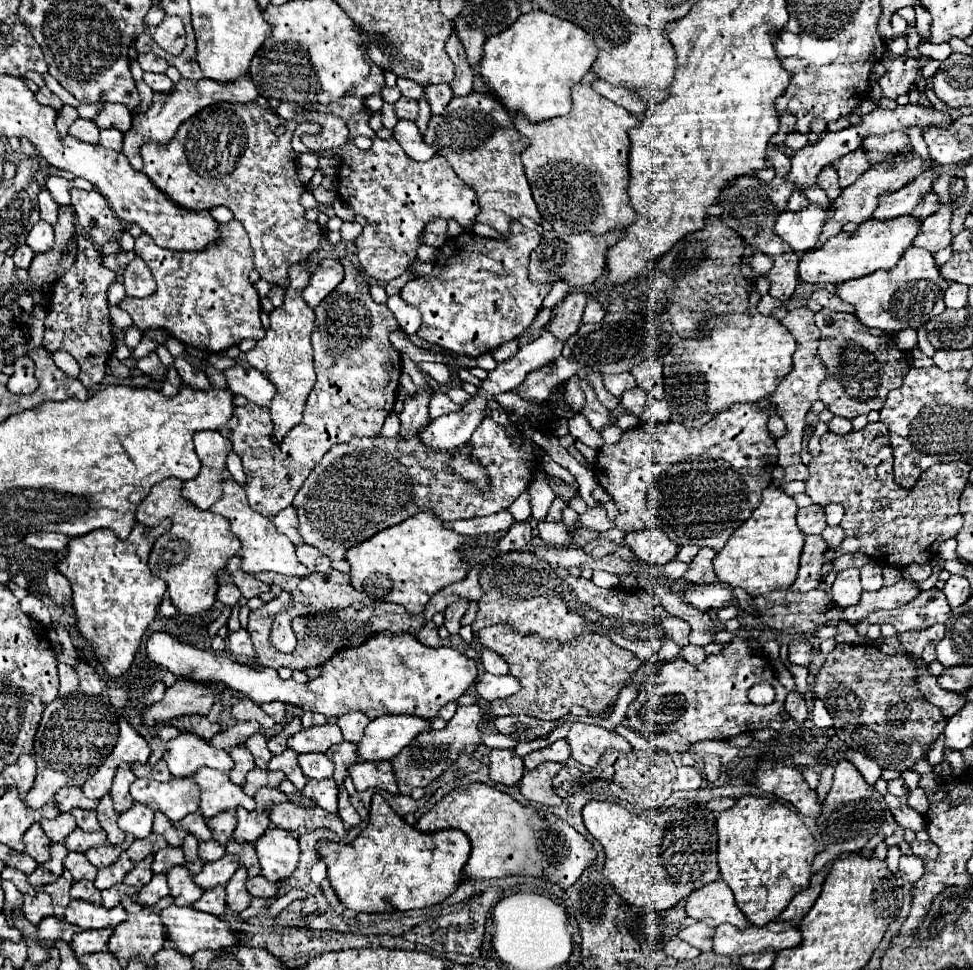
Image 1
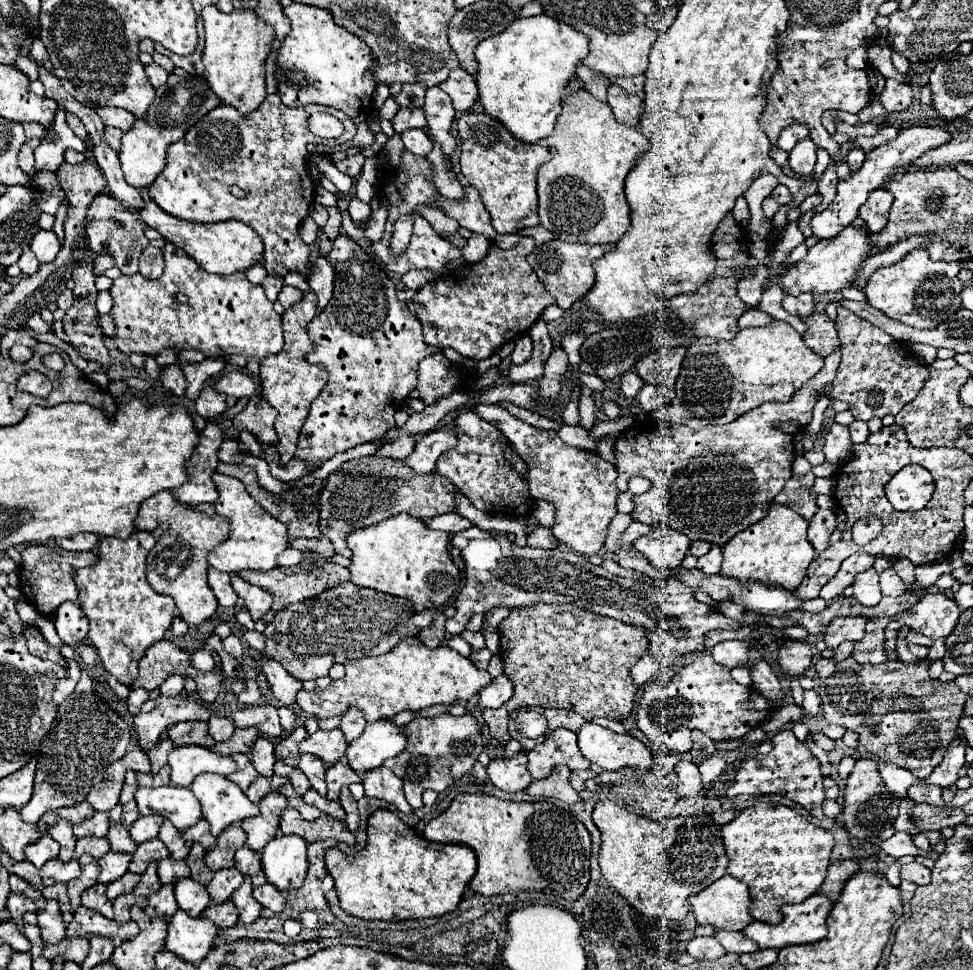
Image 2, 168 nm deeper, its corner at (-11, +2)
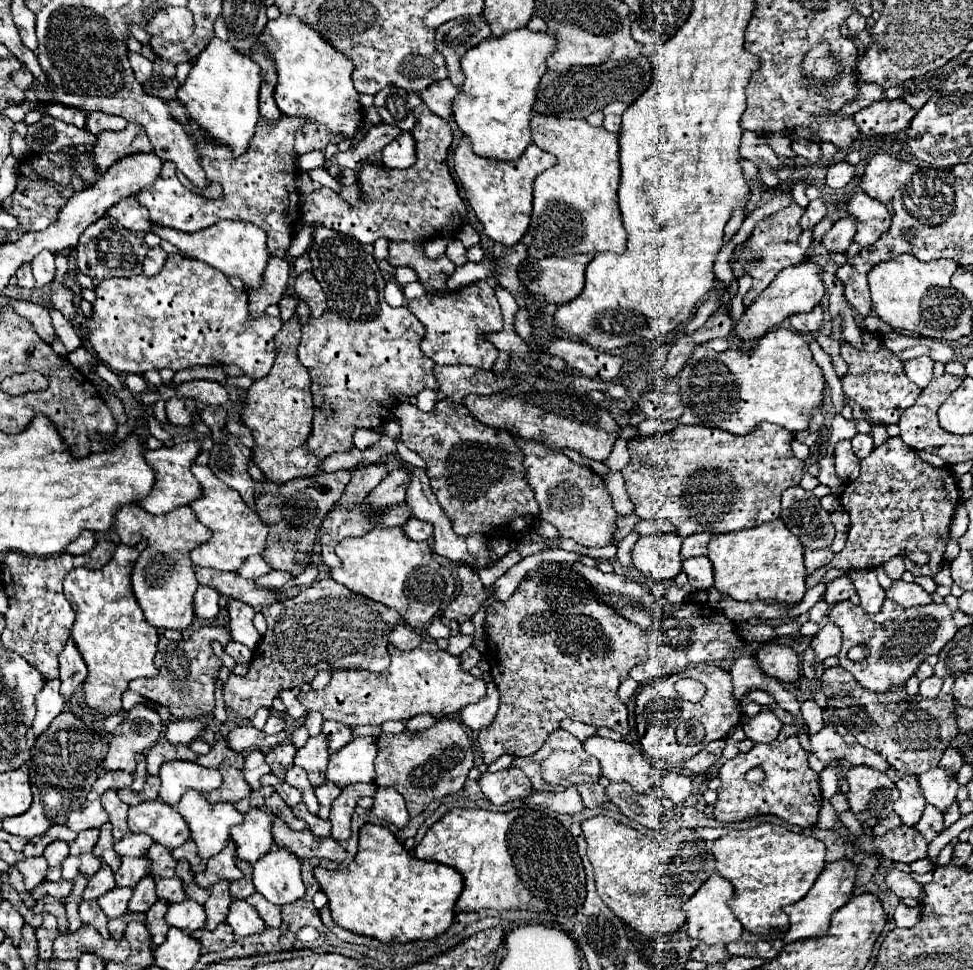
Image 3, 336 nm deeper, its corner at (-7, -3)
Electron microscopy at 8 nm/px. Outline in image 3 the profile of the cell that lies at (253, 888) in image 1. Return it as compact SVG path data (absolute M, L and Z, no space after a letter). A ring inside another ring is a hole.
M251 894L247 898L247 902L259 912L261 920L269 926L269 928L279 928L281 926L281 910L277 906L271 906L265 898L261 898L261 894Z

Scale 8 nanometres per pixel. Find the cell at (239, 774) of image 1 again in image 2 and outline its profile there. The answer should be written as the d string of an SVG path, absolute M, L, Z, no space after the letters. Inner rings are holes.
M233 755L233 759L237 761L237 771L233 775L229 775L229 779L233 783L237 783L243 791L247 791L247 787L251 785L253 779L257 779L257 771L253 769L251 761L247 755Z

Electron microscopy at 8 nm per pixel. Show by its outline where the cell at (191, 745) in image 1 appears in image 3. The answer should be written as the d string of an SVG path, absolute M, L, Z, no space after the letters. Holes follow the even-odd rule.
M165 762L161 766L159 778L159 798L171 806L177 806L187 790L209 794L221 786L221 772L203 768L197 762Z

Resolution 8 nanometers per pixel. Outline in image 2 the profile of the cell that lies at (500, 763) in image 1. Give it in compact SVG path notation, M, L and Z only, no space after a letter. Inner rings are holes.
M503 749L497 751L497 757L491 759L487 767L487 775L491 783L503 791L523 791L533 781L531 773L527 771L527 755L523 751L515 753L513 757L503 757Z

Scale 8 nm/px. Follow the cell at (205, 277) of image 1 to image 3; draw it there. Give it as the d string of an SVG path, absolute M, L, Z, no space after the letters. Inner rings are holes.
M169 254L165 266L161 268L159 274L155 276L145 276L140 274L137 276L125 278L115 277L109 280L103 280L97 288L95 288L95 302L93 302L93 314L91 318L87 318L87 328L89 328L89 342L91 348L97 352L99 360L103 364L107 364L113 372L123 372L123 374L143 374L147 370L161 370L161 368L171 368L173 372L185 370L185 368L193 368L193 366L217 366L217 364L235 364L239 366L251 380L259 380L265 374L269 374L273 362L275 362L275 344L273 338L275 334L281 330L281 318L273 318L269 314L265 314L259 320L249 320L249 310L247 310L247 294L243 290L235 290L229 282L227 276L217 268L211 268L209 264L201 262L201 260L193 260L193 258L185 258L181 254Z

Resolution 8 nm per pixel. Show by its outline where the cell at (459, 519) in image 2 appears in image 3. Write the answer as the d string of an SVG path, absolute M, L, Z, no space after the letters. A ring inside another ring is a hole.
M411 518L409 522L405 522L401 526L401 530L405 532L407 538L411 540L429 540L433 534L433 526L429 522L421 522L417 518Z

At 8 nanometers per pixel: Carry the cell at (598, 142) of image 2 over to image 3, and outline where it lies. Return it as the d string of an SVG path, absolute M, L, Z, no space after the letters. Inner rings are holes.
M535 114L531 118L533 142L557 158L557 166L535 180L533 214L521 244L533 258L569 256L589 252L625 252L625 228L617 204L619 142L617 134L593 128L587 120L565 120Z

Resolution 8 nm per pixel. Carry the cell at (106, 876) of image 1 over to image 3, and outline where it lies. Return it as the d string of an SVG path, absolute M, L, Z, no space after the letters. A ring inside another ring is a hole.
M113 888L107 894L103 894L97 900L97 904L107 914L107 918L117 918L127 912L127 902L129 902L131 894L133 894L131 888Z

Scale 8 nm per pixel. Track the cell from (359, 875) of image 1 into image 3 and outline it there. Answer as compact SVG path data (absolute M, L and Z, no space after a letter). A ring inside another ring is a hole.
M375 824L361 828L357 856L347 868L331 872L317 866L315 878L329 898L337 926L383 944L433 940L443 934L453 924L455 902L463 890L463 878L455 868L417 860L389 828Z

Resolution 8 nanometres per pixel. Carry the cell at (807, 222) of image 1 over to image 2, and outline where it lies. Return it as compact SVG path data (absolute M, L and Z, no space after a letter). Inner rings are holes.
M911 127L911 129L901 129L895 141L885 143L885 145L873 149L871 153L867 153L867 159L865 159L861 171L853 173L845 181L839 181L837 195L835 195L833 203L827 209L823 209L823 211L819 211L819 213L813 215L813 219L811 219L811 231L813 231L813 235L819 241L823 241L823 239L831 239L837 233L841 233L859 215L859 207L867 201L869 193L873 189L877 189L877 187L883 187L883 183L887 179L891 179L893 167L897 169L897 167L907 165L909 161L913 161L919 155L923 155L927 149L935 149L935 147L951 141L953 135L957 135L957 129L943 129L943 127Z

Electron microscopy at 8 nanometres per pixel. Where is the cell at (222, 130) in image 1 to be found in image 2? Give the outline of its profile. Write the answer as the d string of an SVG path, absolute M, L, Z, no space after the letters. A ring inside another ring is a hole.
M267 95L263 103L247 115L241 115L239 109L233 109L233 105L219 105L217 109L209 111L205 117L201 117L187 135L179 141L169 145L167 149L167 165L157 175L157 179L149 185L151 199L169 215L181 217L185 221L195 223L215 223L225 219L237 219L245 225L253 227L263 243L265 243L265 269L273 277L285 277L291 271L297 271L301 275L307 275L311 265L311 253L313 247L307 245L301 239L301 223L309 215L315 195L315 183L307 171L307 145L321 141L307 129L307 117L313 111L327 111L333 113L345 127L343 135L339 137L341 143L347 143L355 137L357 127L349 115L345 115L339 109L323 107L323 105L307 105L307 107L287 107L281 103L277 95ZM239 187L241 195L235 195L231 189Z

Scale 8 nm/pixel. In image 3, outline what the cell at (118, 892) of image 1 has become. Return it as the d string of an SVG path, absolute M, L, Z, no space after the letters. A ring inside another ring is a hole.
M127 912L127 914L119 916L119 918L109 920L109 932L111 932L111 936L113 936L115 940L121 940L121 938L123 938L123 932L125 932L125 926L127 926L129 922L133 922L133 920L145 922L145 914L133 914L133 912Z

